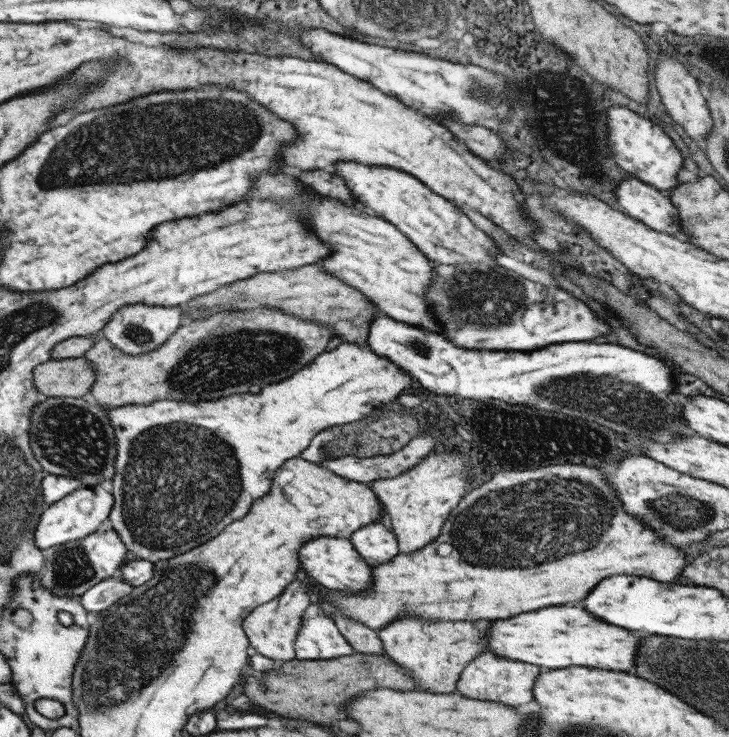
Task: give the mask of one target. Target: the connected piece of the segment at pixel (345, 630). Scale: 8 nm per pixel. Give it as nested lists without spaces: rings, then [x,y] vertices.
[[[336,610],[333,622],[338,627],[340,634],[348,640],[348,644],[354,648],[356,653],[383,654],[384,644],[378,638],[378,631],[362,625],[360,622],[347,618]]]

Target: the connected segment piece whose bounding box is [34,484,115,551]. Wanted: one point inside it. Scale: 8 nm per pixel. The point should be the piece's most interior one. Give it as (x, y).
(79, 514)

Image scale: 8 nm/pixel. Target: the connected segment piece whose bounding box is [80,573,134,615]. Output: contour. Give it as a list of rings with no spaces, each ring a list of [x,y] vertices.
[[[118,573],[114,577],[95,584],[90,590],[81,594],[80,602],[90,615],[106,610],[132,591],[134,591],[134,586],[126,584],[123,577]]]

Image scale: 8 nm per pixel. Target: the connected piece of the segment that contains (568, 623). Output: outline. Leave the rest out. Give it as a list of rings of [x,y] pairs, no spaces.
[[[580,604],[556,605],[497,619],[488,627],[487,652],[506,660],[528,662],[547,669],[569,666],[632,672],[640,636],[594,618]]]

